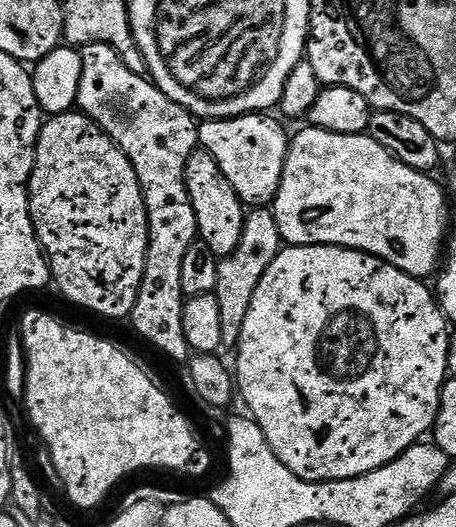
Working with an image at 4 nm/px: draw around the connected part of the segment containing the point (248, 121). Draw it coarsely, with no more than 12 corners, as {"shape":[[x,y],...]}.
{"shape":[[271,114],[203,120],[199,148],[247,206],[281,186],[289,132]]}

